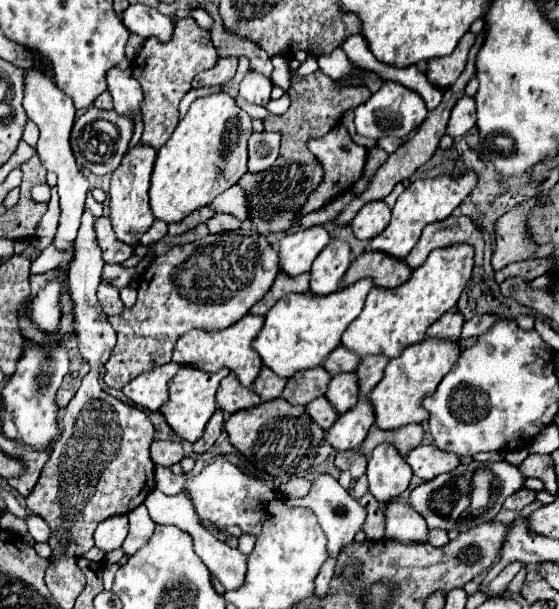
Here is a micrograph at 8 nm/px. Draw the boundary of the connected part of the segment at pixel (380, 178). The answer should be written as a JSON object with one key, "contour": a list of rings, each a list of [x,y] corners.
{"contour":[[[484,28],[478,36],[476,36],[476,42],[474,42],[474,46],[472,46],[472,50],[470,50],[470,56],[468,56],[468,64],[466,64],[464,72],[460,74],[460,78],[458,78],[452,86],[444,88],[444,98],[442,98],[440,106],[438,106],[438,108],[434,108],[434,110],[430,110],[430,112],[428,112],[428,116],[426,116],[426,120],[424,120],[424,122],[420,124],[420,128],[416,130],[416,134],[414,134],[408,142],[404,142],[404,144],[402,144],[402,146],[394,152],[394,154],[390,154],[390,156],[388,156],[388,160],[386,160],[386,162],[378,168],[378,172],[374,174],[374,178],[372,178],[372,182],[370,182],[368,190],[366,190],[364,194],[356,196],[356,198],[352,200],[352,204],[350,204],[346,210],[342,210],[342,214],[336,218],[336,222],[338,222],[338,224],[346,224],[346,222],[350,222],[350,220],[356,216],[356,212],[362,208],[362,204],[364,204],[364,202],[370,202],[370,200],[382,200],[384,196],[388,196],[388,194],[392,192],[394,184],[398,184],[398,182],[402,182],[402,180],[410,178],[410,176],[416,172],[416,168],[418,168],[418,166],[426,164],[426,162],[432,158],[434,150],[438,148],[440,138],[446,134],[446,124],[448,124],[448,118],[450,118],[450,112],[452,112],[454,104],[456,104],[456,102],[464,96],[464,88],[466,88],[468,80],[476,74],[476,54],[478,54],[478,50],[482,48],[484,38],[486,38],[486,28]]]}

